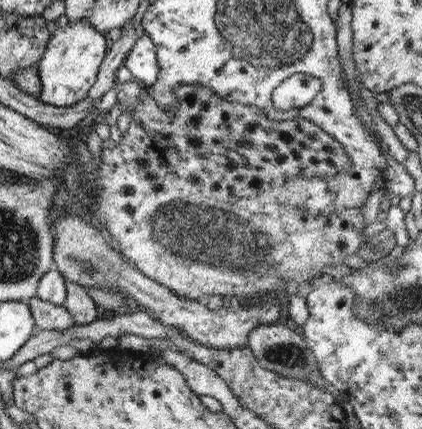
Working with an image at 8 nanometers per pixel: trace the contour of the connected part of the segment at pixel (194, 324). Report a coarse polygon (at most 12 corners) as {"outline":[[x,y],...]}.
{"outline":[[50,211],[53,268],[126,293],[158,323],[212,350],[246,346],[278,301],[208,310],[116,253],[73,211]]}

